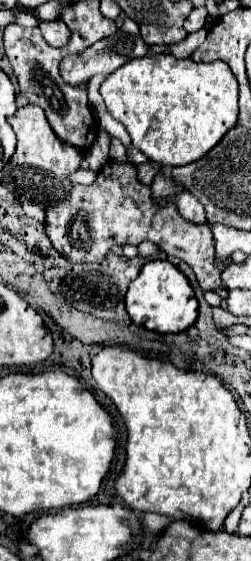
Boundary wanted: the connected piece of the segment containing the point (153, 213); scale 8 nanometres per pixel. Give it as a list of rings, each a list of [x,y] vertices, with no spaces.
[[[109,160],[91,186],[73,188],[65,198],[61,198],[61,202],[49,202],[49,206],[45,206],[45,232],[51,246],[69,262],[103,262],[113,246],[137,246],[149,240],[165,254],[187,262],[205,292],[225,288],[221,282],[221,270],[231,264],[231,258],[227,256],[217,264],[211,226],[185,220],[177,210],[173,194],[167,196],[167,202],[169,204],[165,206],[157,204],[151,186],[137,180],[133,164],[117,164]]]

